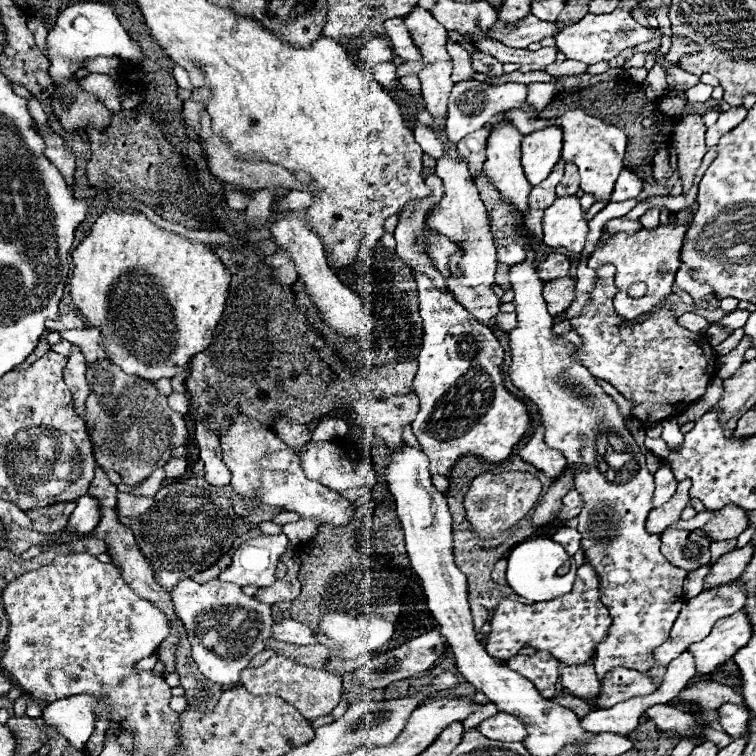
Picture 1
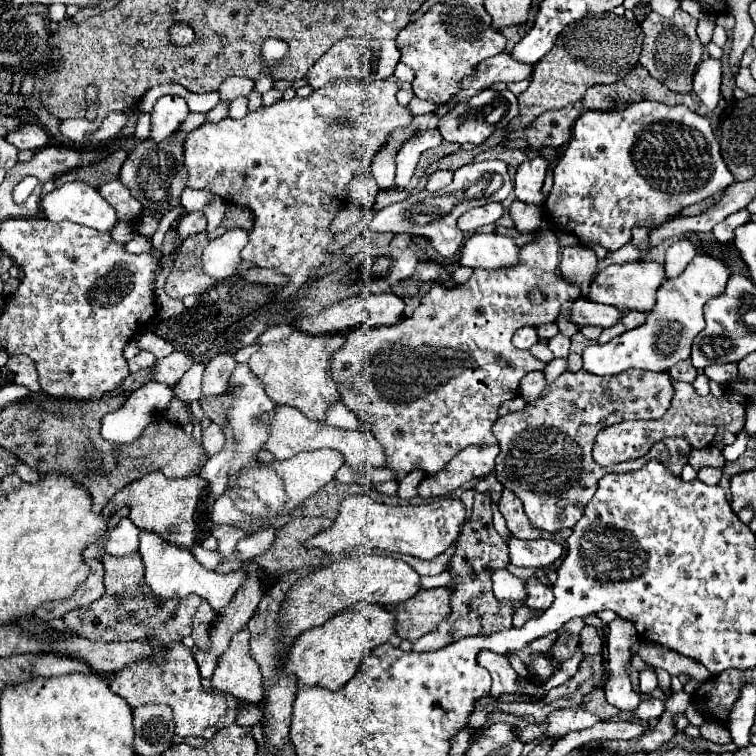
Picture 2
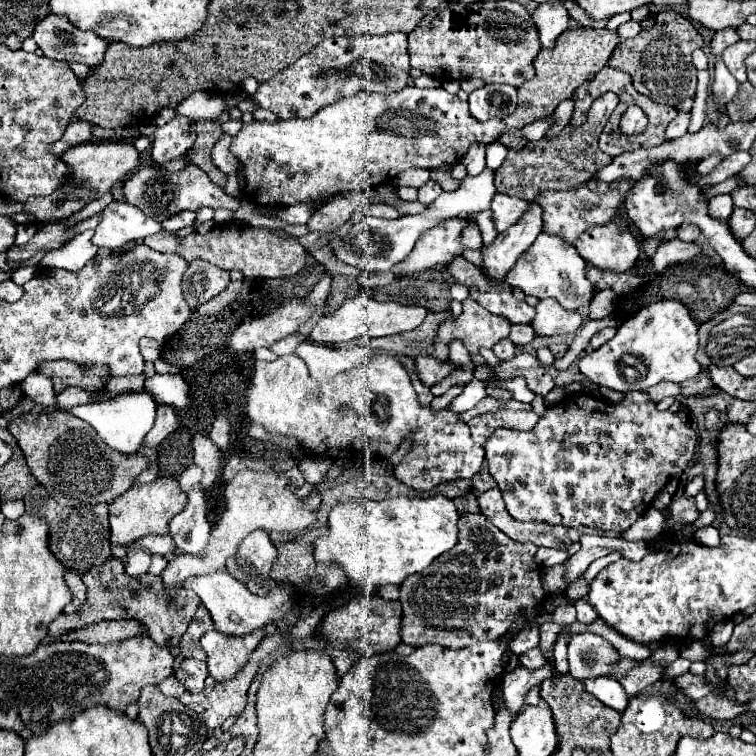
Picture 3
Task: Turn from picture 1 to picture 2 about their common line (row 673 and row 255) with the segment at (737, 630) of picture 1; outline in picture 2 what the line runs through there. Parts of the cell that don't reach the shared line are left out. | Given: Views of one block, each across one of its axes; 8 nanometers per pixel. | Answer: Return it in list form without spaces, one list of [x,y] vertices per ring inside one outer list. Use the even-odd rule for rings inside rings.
[[[698,254],[680,276],[662,282],[656,306],[648,314],[648,322],[644,326],[628,330],[612,338],[608,344],[590,344],[584,348],[584,370],[598,376],[620,374],[628,368],[666,372],[676,362],[688,358],[692,338],[704,330],[702,308],[710,298],[716,298],[724,290],[728,276],[730,270],[722,260],[710,254]]]

